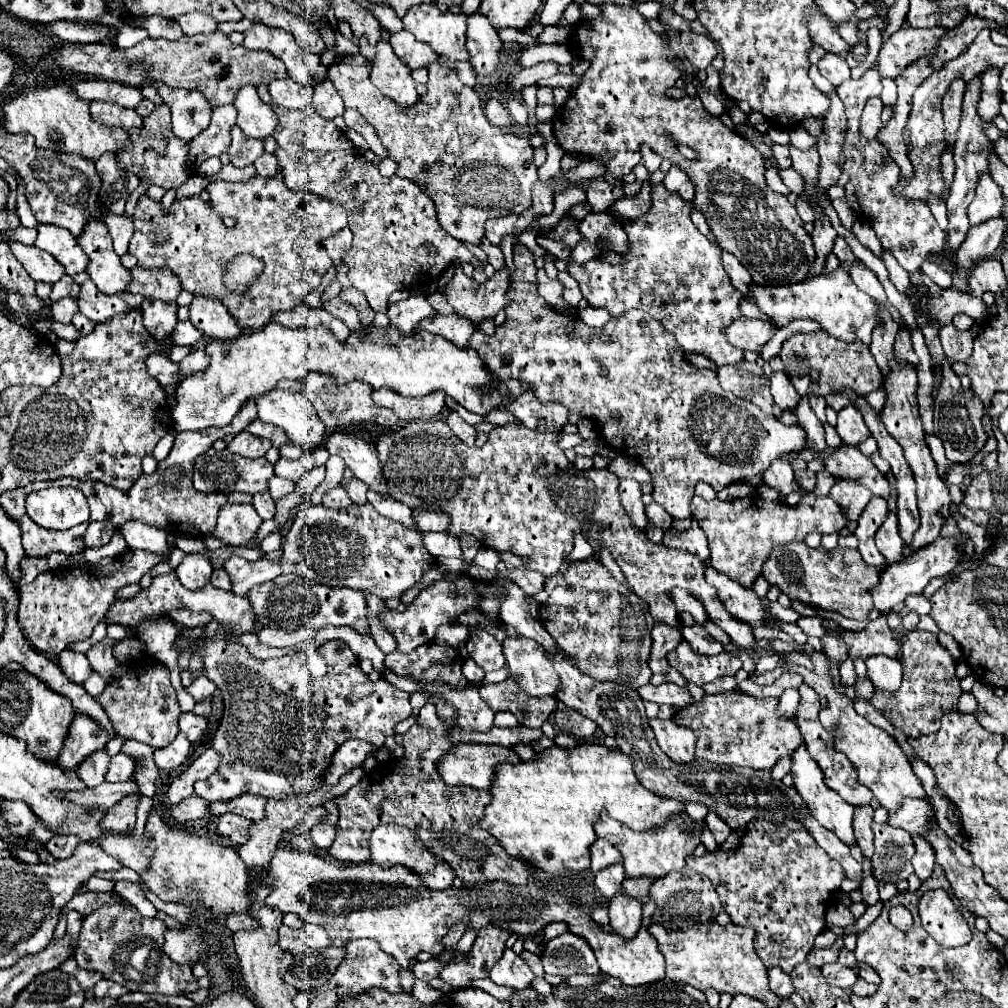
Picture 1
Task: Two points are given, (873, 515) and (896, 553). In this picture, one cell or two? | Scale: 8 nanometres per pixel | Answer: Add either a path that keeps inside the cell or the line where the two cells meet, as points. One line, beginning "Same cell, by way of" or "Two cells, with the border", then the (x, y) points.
Two cells, with the border (886, 566), (885, 558), (882, 556), (882, 553), (878, 550), (878, 547), (876, 546), (875, 535), (877, 534), (879, 527), (886, 521), (889, 511)

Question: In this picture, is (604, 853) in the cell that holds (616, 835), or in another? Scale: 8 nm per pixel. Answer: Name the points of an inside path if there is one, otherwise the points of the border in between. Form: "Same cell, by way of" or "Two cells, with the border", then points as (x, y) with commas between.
Two cells, with the border (597, 839), (607, 840), (608, 842), (610, 842), (612, 846), (615, 846), (615, 849), (618, 849), (618, 852), (622, 854), (623, 864)

